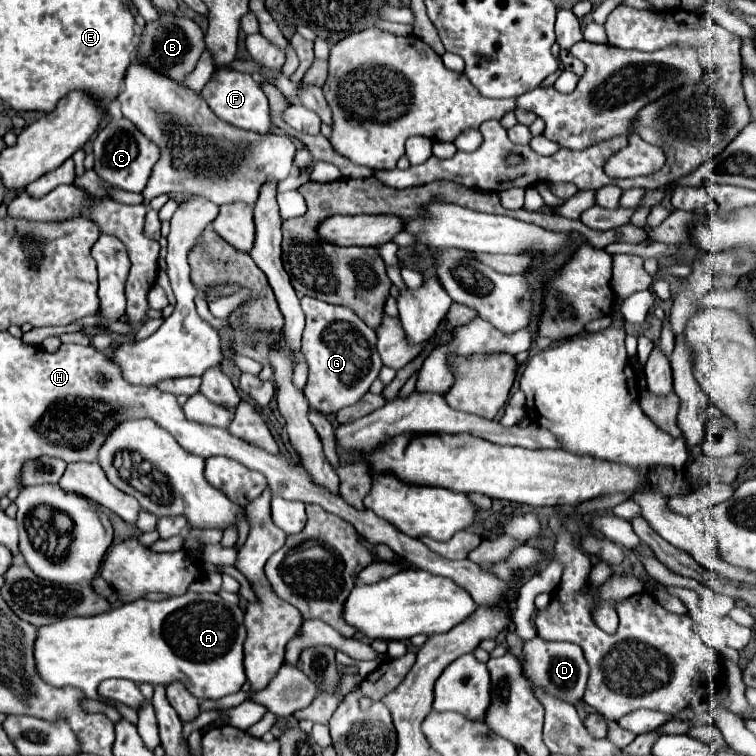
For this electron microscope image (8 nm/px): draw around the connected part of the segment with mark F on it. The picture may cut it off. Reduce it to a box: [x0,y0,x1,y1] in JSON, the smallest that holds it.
[202,71,270,133]

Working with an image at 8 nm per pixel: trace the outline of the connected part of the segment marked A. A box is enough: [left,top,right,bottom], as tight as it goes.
[34,591,246,702]

